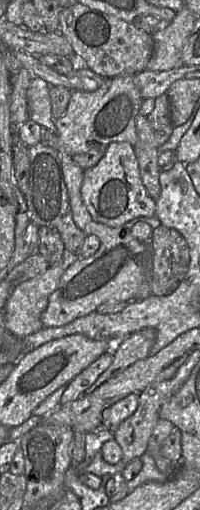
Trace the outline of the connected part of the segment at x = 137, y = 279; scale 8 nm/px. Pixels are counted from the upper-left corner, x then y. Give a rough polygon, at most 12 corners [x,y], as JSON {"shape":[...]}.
{"shape":[[59,151],[75,224],[100,247],[70,261],[41,315],[68,324],[151,285],[149,242],[93,220],[84,170]]}

